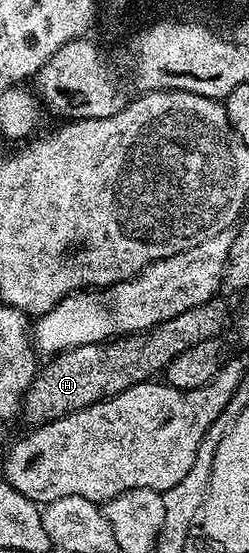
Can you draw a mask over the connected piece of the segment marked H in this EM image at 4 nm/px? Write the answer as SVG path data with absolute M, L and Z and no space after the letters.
M217 297L198 305L194 309L186 309L178 317L170 317L170 321L162 321L154 325L150 331L138 331L135 335L121 335L111 341L102 343L87 343L81 347L72 347L69 351L59 352L48 364L41 366L32 378L32 385L24 392L22 400L22 415L32 422L32 425L49 423L75 411L81 411L95 403L101 403L111 395L122 393L139 383L147 383L153 377L165 370L178 353L186 353L194 345L207 339L223 336L224 326L228 323L228 303L224 297Z

